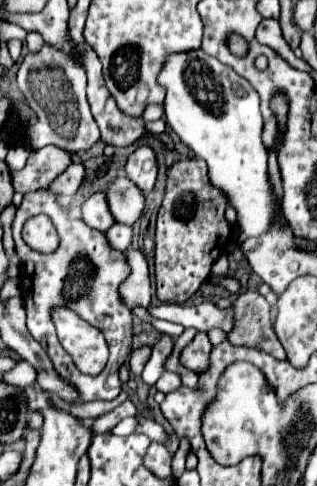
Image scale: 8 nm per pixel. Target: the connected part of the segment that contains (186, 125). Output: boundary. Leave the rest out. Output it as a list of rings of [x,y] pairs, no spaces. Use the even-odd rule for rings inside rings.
[[[191,49],[191,53],[171,53],[165,57],[163,69],[157,77],[159,85],[165,89],[165,121],[179,135],[179,139],[209,165],[211,183],[227,193],[231,205],[237,209],[237,219],[241,223],[241,237],[257,237],[271,227],[271,217],[275,217],[273,193],[267,179],[267,147],[261,143],[263,117],[259,111],[259,97],[251,83],[237,75],[231,67],[223,65],[215,57],[207,57],[203,49]]]

